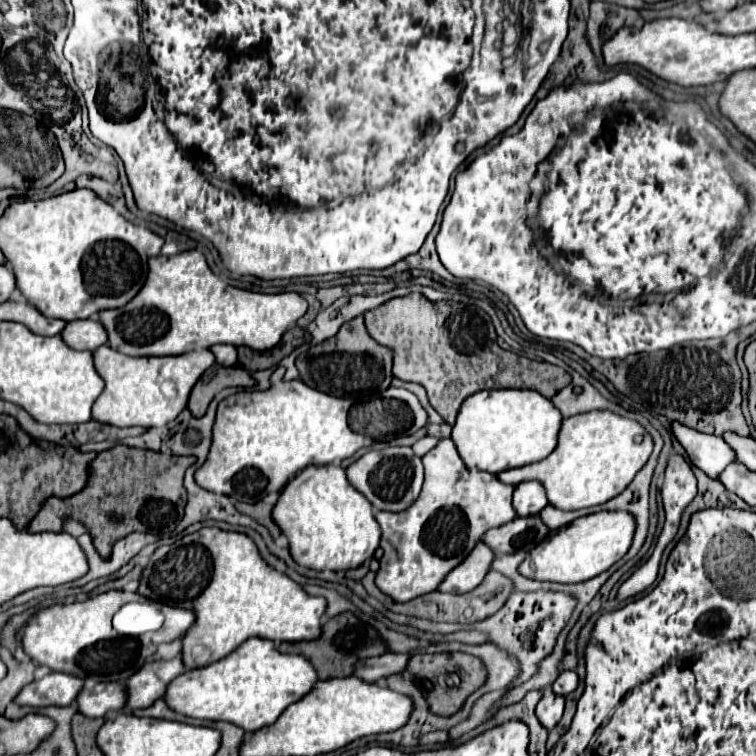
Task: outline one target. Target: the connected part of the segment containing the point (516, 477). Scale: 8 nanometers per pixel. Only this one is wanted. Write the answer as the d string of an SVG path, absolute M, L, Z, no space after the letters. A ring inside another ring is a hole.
M594 410L562 420L558 446L542 462L504 470L498 480L516 486L526 480L536 480L544 486L548 502L560 510L580 510L604 504L620 494L646 464L652 452L650 434L636 422L608 410Z

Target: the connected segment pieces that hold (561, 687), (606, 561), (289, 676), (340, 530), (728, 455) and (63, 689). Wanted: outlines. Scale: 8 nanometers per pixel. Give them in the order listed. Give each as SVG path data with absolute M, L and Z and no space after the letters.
M562 670L560 676L558 676L558 678L554 680L554 684L552 684L552 690L554 690L556 694L560 694L560 696L566 696L566 694L574 692L576 686L578 686L578 676L576 676L576 672L572 672L572 670Z
M596 512L552 530L518 566L518 572L530 580L548 580L562 584L578 584L598 576L618 562L630 548L634 534L634 518L628 512Z
M248 638L234 654L218 662L186 670L170 682L164 702L178 714L198 720L224 720L240 726L246 732L256 732L276 722L276 718L304 694L308 694L318 680L314 666L300 654L280 654L276 644L264 638Z
M308 466L280 492L272 520L288 538L296 564L312 570L350 570L370 560L380 542L380 526L370 502L350 486L342 466Z
M672 422L672 434L684 446L690 462L704 470L710 478L718 478L718 474L736 460L734 450L722 442L720 436L702 434L694 428L682 426L680 422Z
M50 672L40 680L34 680L26 684L14 702L18 706L32 706L32 708L42 708L42 706L70 706L78 692L82 690L82 680L74 678L70 674L62 672Z

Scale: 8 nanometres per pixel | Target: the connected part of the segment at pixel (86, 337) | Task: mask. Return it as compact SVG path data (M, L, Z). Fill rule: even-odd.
M98 314L83 320L68 322L64 326L60 338L66 342L66 346L70 346L74 350L90 350L90 352L108 342L106 330L98 322Z

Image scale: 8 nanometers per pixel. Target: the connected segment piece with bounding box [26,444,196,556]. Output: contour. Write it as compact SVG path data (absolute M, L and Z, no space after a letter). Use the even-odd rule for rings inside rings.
M118 444L100 452L90 462L88 482L80 492L70 498L48 498L28 524L26 532L60 532L62 522L74 518L90 530L94 548L102 556L108 556L112 544L130 532L168 534L182 520L186 506L186 488L182 486L182 480L186 468L194 462L194 456L168 456Z

